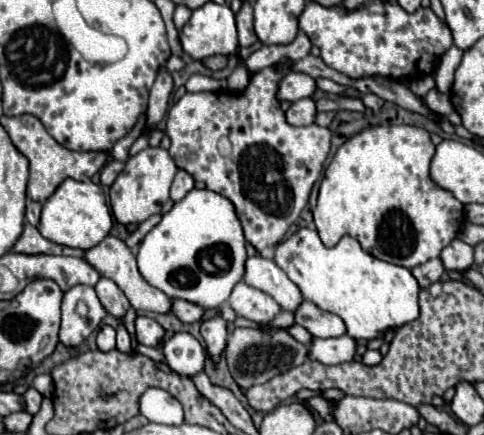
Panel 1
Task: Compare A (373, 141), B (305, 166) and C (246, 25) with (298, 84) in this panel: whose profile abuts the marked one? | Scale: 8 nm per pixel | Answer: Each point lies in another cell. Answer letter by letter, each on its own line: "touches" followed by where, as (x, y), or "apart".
A: apart
B: touches (277, 87)
C: apart

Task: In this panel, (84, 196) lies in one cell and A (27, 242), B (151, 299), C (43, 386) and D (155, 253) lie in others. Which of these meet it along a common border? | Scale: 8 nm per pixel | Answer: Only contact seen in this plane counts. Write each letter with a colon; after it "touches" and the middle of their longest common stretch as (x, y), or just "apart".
A: touches (56, 242)
B: touches (96, 244)
C: apart
D: apart

